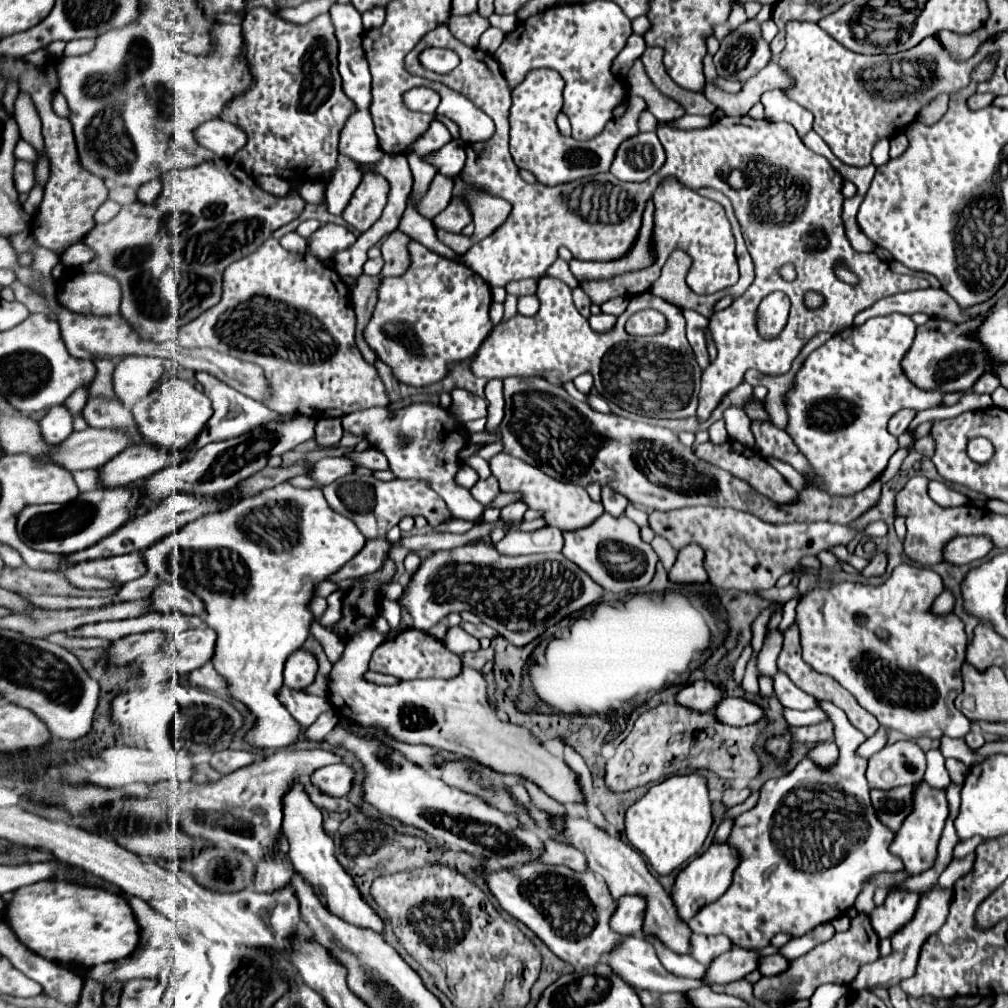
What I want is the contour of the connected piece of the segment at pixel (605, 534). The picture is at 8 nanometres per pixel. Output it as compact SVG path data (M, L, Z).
M603 514L585 528L579 528L575 532L563 532L563 538L563 554L609 592L637 590L653 580L659 558L651 544L641 540L639 526L631 522L627 516L613 518Z

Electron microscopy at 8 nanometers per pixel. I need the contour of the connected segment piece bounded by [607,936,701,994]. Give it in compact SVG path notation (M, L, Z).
M623 936L621 938L621 948L617 948L617 952L609 952L607 964L611 966L613 972L617 972L617 976L625 978L627 984L637 988L637 990L639 988L647 988L651 992L665 994L665 992L689 992L691 988L699 988L701 986L701 980L679 978L679 976L667 972L663 968L663 964L659 962L653 946L643 936Z

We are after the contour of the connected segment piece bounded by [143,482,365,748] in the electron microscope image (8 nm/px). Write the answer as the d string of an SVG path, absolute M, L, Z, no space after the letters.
M287 482L283 484L277 484L273 488L267 488L263 492L259 492L257 496L249 496L249 498L243 498L237 506L225 510L225 512L217 512L217 514L209 514L209 516L203 516L201 520L193 520L193 524L187 524L185 528L179 528L177 532L171 532L169 536L165 536L163 540L159 540L157 544L149 546L147 550L143 550L143 558L145 558L145 564L151 572L155 572L161 580L167 580L167 582L177 582L185 588L189 588L191 592L195 592L203 602L205 602L205 608L207 608L207 618L205 622L209 624L209 628L213 628L217 632L217 648L215 648L215 654L213 654L213 668L225 678L227 682L227 694L233 698L233 700L239 700L243 702L249 712L253 714L255 722L253 722L253 728L245 734L245 742L253 748L289 748L293 744L297 744L299 736L301 736L301 724L287 712L287 708L279 702L279 690L283 686L283 664L287 660L289 654L293 654L295 650L299 650L303 646L303 642L307 640L309 636L309 624L313 620L311 612L307 610L307 602L313 594L313 586L321 580L325 580L329 574L337 572L345 562L349 562L361 548L365 546L365 538L363 534L357 530L357 526L337 514L335 510L329 508L329 504L325 502L323 498L323 492L319 488L295 488Z

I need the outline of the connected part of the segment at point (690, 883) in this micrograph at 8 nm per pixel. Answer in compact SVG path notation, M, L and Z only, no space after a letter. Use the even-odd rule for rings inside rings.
M711 844L711 848L697 856L689 866L685 866L677 880L675 880L675 886L673 886L673 902L677 904L677 916L681 916L681 920L689 922L703 906L711 904L713 900L717 900L731 884L731 876L733 876L733 870L737 868L739 864L739 858L737 858L737 852L727 846L727 844Z

